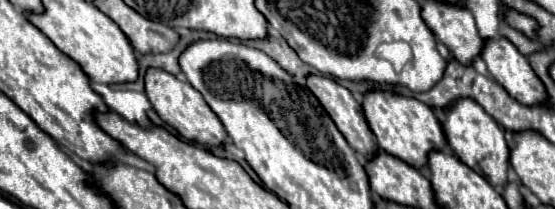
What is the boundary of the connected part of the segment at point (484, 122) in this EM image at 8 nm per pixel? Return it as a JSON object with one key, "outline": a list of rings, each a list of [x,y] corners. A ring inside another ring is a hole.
{"outline":[[[459,98],[449,108],[445,108],[443,132],[449,144],[449,150],[477,174],[481,174],[489,184],[503,186],[507,182],[509,168],[509,146],[503,138],[499,124],[471,98]]]}

